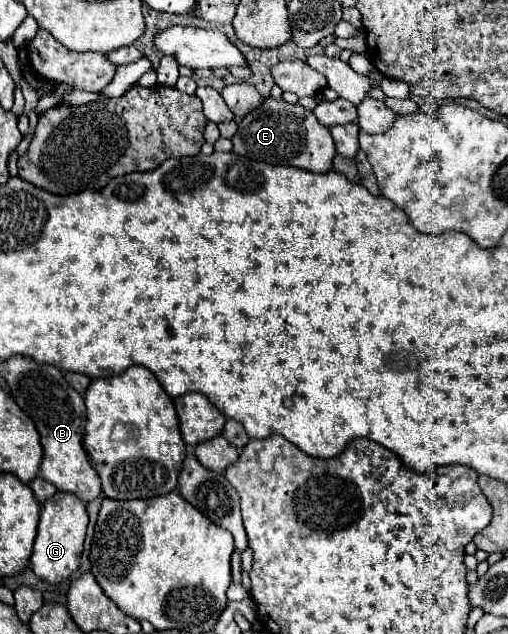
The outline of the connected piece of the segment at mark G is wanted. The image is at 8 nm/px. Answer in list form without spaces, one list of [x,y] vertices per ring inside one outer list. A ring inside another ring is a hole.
[[[59,492],[43,504],[37,538],[35,538],[35,546],[33,546],[33,554],[31,554],[33,572],[41,580],[59,584],[61,580],[69,578],[79,568],[87,522],[89,522],[89,516],[87,516],[85,504],[79,498],[75,498],[75,494]]]

